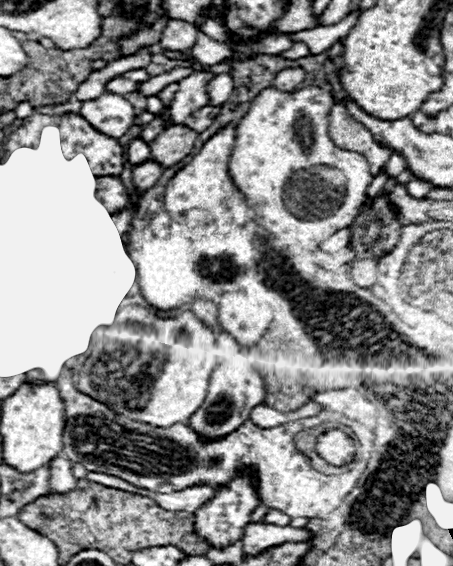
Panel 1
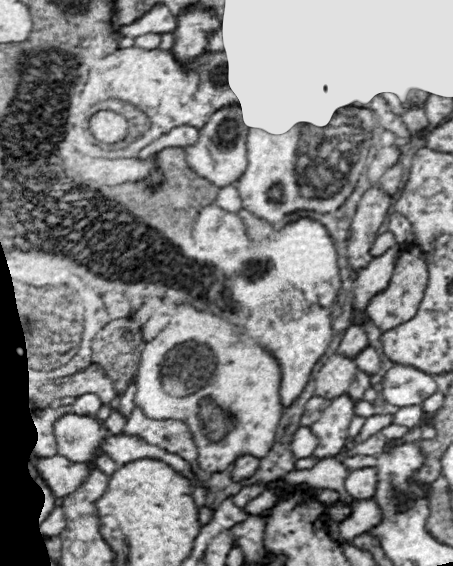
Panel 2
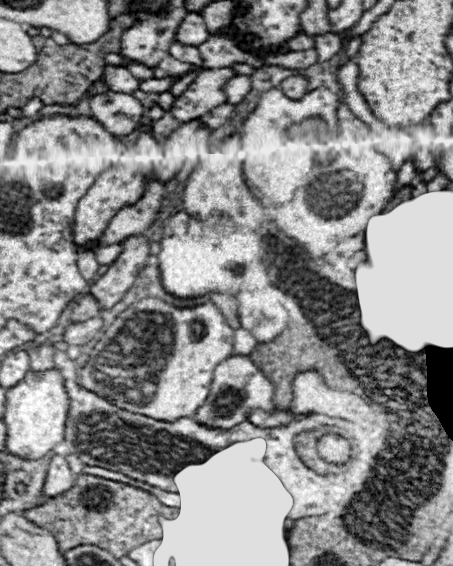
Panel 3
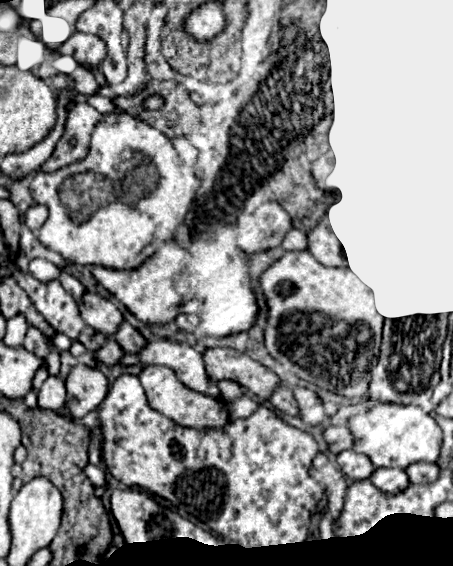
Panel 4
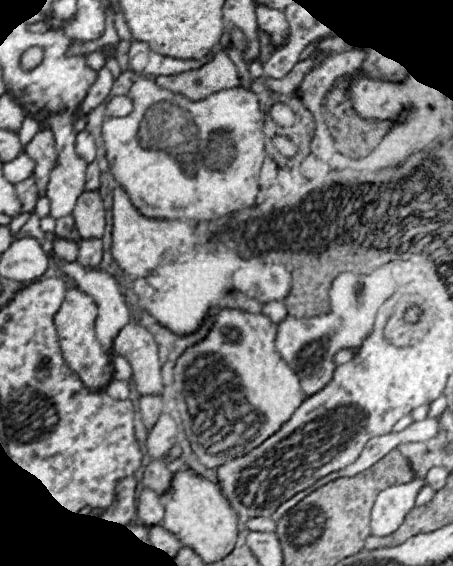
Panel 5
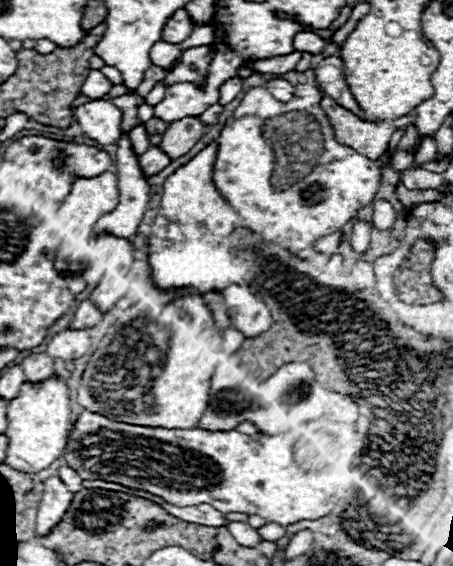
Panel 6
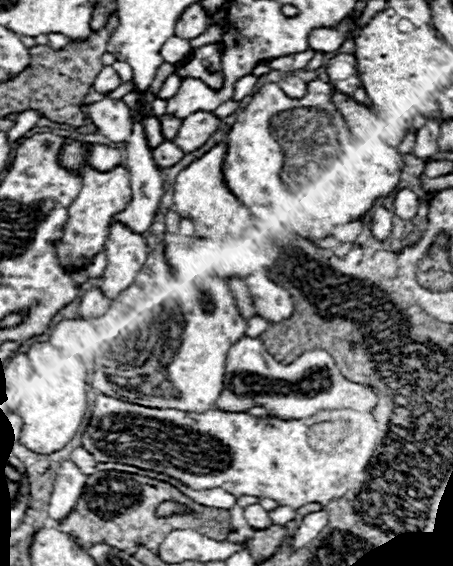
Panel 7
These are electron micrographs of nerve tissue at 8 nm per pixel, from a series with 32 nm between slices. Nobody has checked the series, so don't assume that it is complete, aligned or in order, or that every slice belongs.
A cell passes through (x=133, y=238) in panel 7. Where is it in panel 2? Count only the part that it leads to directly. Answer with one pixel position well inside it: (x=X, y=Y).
(x=371, y=206)

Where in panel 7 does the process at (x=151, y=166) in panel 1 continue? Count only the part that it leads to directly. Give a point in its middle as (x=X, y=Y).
(x=166, y=154)

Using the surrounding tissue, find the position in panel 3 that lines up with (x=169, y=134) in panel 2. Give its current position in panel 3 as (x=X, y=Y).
(x=280, y=423)

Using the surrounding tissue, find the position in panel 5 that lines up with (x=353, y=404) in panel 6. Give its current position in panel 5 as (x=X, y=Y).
(x=403, y=262)

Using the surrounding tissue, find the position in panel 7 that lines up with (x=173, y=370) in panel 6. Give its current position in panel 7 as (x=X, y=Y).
(x=187, y=353)

